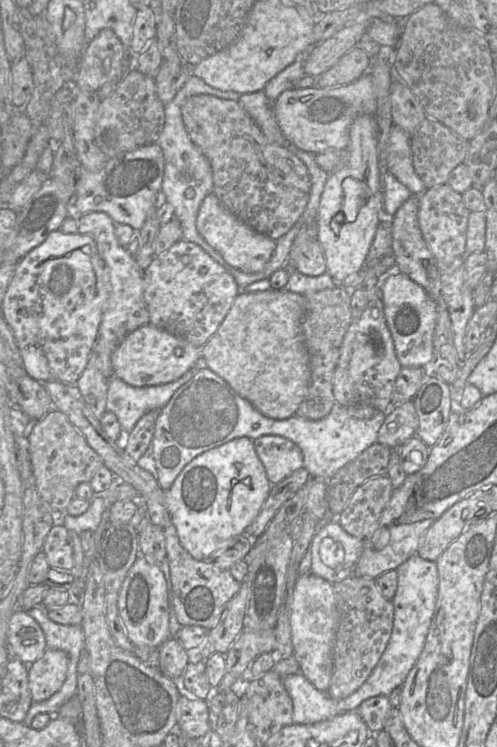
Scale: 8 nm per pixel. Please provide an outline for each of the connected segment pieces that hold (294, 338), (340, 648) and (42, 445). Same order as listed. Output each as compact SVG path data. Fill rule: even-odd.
M283 289L239 293L216 332L201 348L204 365L224 379L243 399L260 413L275 420L294 416L310 385L309 355L304 344L302 318L305 296Z
M349 577L334 584L338 628L333 650L333 672L327 695L335 700L349 697L368 679L390 640L394 606L383 596L375 579Z
M52 409L42 419L33 421L26 437L17 439L29 451L38 493L55 514L67 514L66 510L75 497L76 487L83 482L89 483L94 473L104 465L84 436L57 409Z

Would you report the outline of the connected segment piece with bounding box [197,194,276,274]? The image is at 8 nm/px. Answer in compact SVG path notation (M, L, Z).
M215 194L203 199L197 216L197 230L229 265L248 274L264 269L276 247L275 240L256 232L238 219L220 203Z

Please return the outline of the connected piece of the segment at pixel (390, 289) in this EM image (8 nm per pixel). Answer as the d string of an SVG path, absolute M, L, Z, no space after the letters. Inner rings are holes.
M396 264L379 277L378 289L383 293L386 323L401 366L430 366L433 360L433 336L438 318L436 303L420 285L402 273Z

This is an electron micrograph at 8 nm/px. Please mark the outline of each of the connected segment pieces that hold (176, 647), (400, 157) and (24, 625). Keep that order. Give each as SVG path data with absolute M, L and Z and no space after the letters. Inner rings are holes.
M170 637L159 647L159 669L166 677L179 679L188 664L195 659L176 637Z
M394 125L390 132L386 167L388 172L405 185L413 195L420 195L426 190L423 181L414 170L411 134L397 125Z
M21 609L16 611L9 621L8 643L12 655L26 665L39 659L47 649L42 628Z

